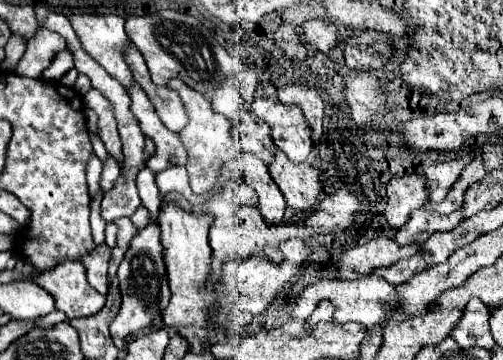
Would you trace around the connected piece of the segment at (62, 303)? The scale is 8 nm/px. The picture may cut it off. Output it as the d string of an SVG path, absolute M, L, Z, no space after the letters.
M66 261L50 271L38 271L26 277L56 297L56 309L64 311L68 319L90 317L104 307L106 297L92 289L86 281L84 265L78 261Z

